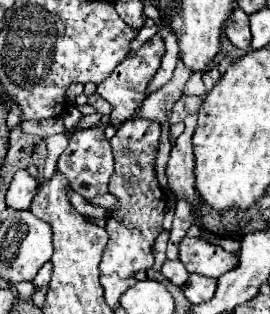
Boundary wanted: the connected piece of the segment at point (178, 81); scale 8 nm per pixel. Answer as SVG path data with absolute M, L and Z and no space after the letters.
M178 60L172 80L168 84L164 84L160 90L152 92L140 108L138 118L152 118L162 124L160 138L170 138L170 114L172 114L174 102L182 96L182 88L184 88L186 80L190 78L190 74L192 74L192 70L182 60Z

